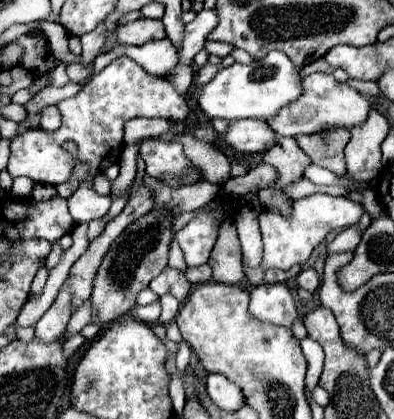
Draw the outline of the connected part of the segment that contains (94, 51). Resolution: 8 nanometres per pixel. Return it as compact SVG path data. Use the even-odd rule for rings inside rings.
M101 22L93 32L87 32L81 36L81 44L83 44L83 54L81 54L81 64L93 64L95 56L99 54L99 50L103 48L105 40L107 40L107 24Z

